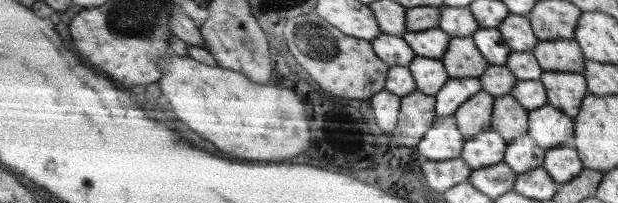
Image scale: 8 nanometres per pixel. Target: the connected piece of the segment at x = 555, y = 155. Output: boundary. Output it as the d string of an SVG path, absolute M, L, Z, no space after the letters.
M570 143L546 150L542 167L555 182L563 184L577 177L584 164L579 151Z

